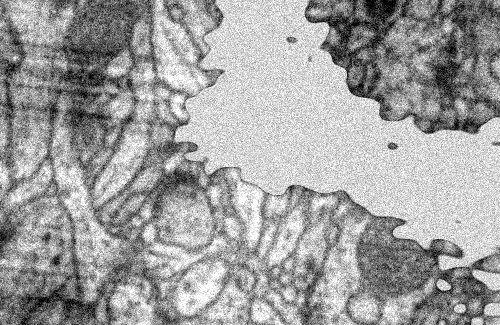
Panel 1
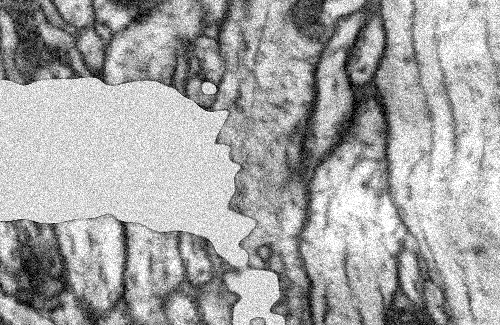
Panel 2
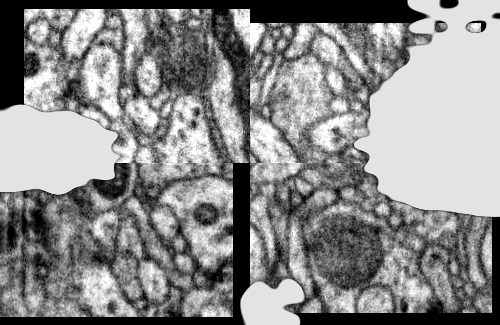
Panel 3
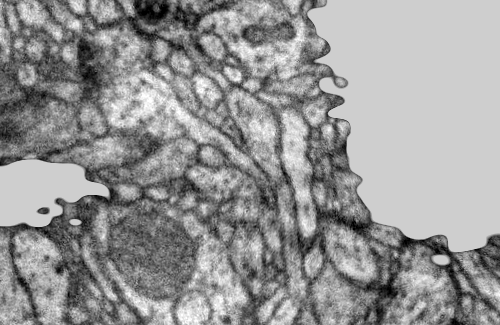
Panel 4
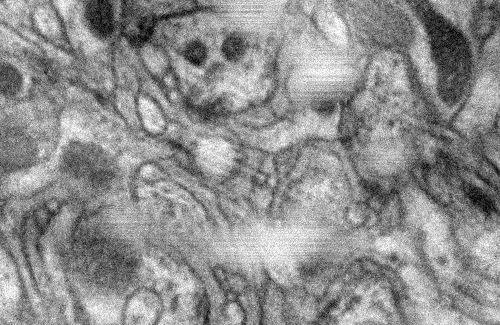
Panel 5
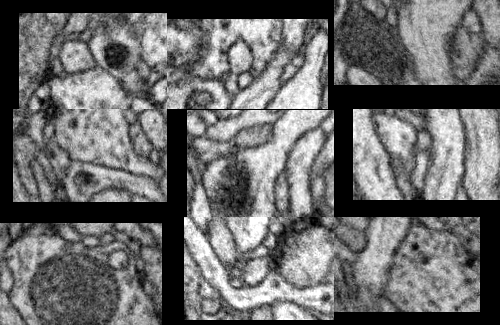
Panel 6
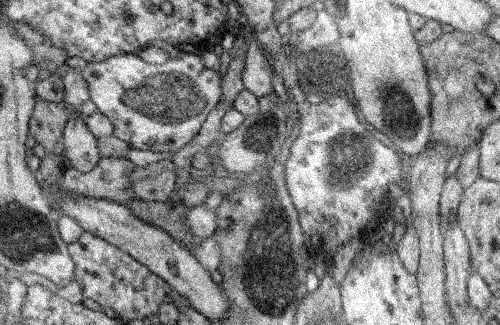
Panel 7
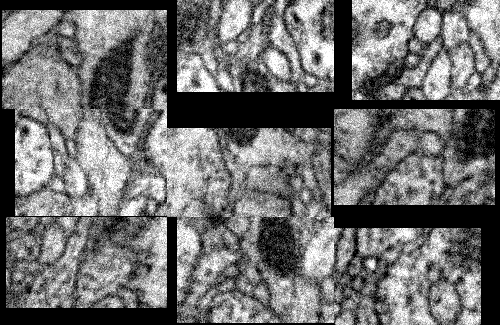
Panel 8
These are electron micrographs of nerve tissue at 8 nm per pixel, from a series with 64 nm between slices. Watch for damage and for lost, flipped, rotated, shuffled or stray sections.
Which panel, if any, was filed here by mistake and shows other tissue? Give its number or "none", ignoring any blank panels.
2

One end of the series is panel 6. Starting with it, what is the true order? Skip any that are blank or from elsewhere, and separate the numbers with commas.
6, 1, 4, 3, 5, 8, 7

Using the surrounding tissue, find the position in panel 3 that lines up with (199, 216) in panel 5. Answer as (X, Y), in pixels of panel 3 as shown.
(449, 228)

